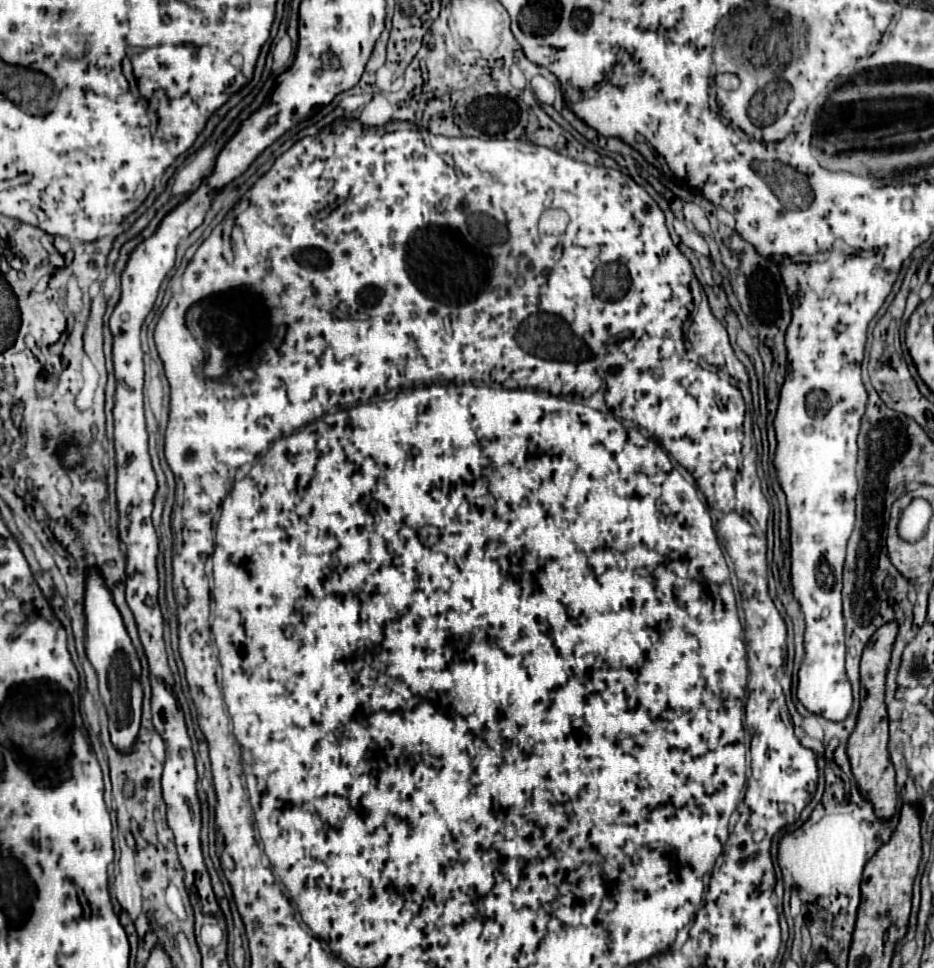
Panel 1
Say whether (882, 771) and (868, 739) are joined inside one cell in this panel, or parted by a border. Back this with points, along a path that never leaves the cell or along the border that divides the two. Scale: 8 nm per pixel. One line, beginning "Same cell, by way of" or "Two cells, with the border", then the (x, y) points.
Same cell, by way of (877, 755)

